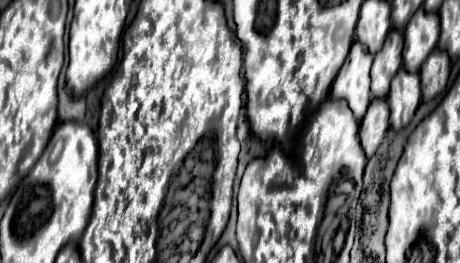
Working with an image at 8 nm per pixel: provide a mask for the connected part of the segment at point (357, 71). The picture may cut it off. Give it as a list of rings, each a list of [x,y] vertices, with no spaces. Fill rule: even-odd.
[[[355,41],[353,49],[349,49],[349,57],[345,59],[345,65],[339,69],[331,85],[331,97],[345,99],[355,119],[359,121],[363,119],[371,103],[371,93],[369,93],[371,63],[373,63],[373,55],[365,49],[365,45]]]

